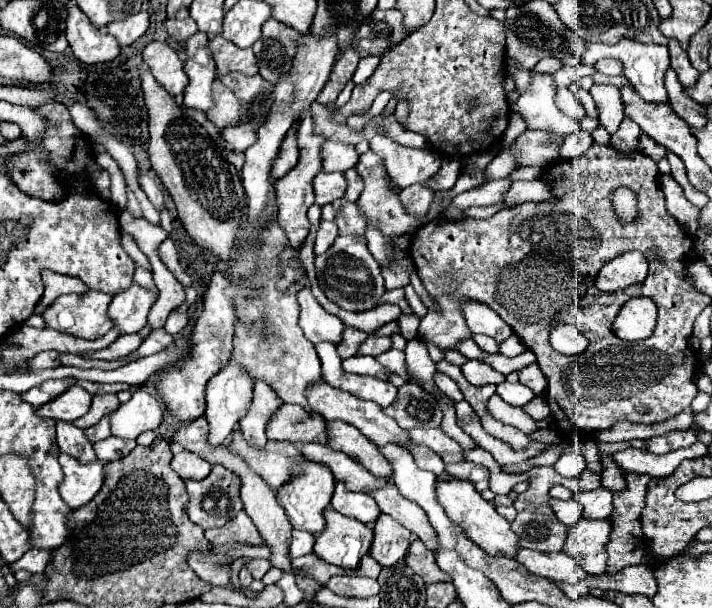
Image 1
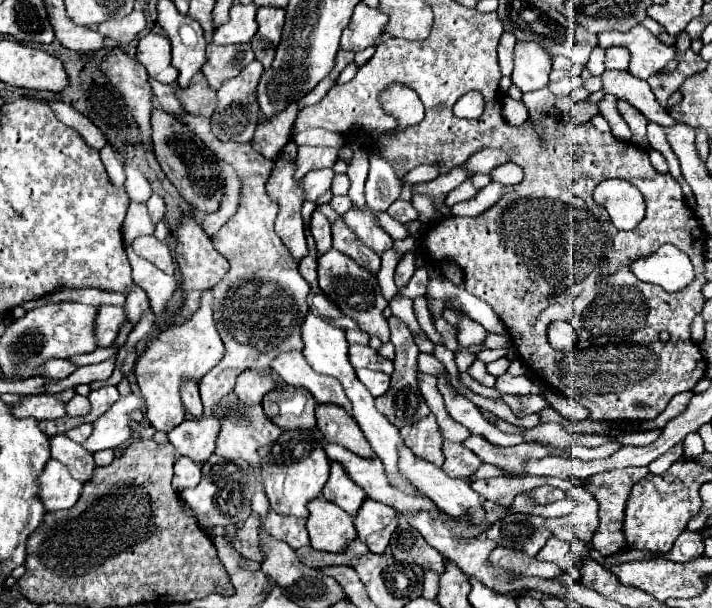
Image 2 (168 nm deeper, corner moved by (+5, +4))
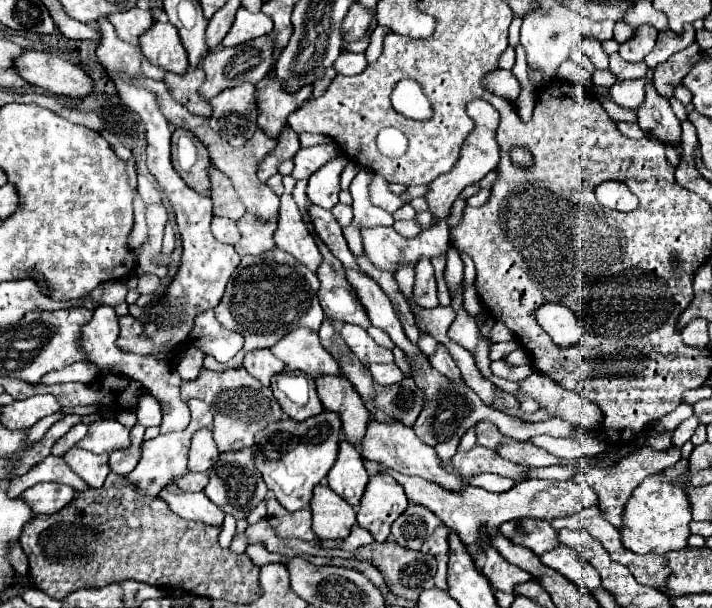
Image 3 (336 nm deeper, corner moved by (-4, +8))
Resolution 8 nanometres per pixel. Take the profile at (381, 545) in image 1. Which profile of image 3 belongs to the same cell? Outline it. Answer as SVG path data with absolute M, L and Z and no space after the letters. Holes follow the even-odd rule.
M372 474L364 496L360 500L358 524L366 528L374 540L384 542L390 534L392 522L406 510L408 498L394 478L386 474Z

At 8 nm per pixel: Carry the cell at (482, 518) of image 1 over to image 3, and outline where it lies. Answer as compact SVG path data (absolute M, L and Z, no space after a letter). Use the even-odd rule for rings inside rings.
M370 418L368 422L368 428L366 428L366 434L360 442L360 448L362 448L362 458L364 460L372 460L372 462L378 462L386 468L392 468L400 474L406 474L406 476L420 476L420 478L426 478L430 482L436 482L440 486L446 486L448 490L460 490L464 486L462 478L454 476L454 474L448 474L444 468L440 468L438 464L438 456L434 452L432 446L426 446L416 434L412 428L406 428L402 422L398 420L392 420L392 422L374 422L374 418Z

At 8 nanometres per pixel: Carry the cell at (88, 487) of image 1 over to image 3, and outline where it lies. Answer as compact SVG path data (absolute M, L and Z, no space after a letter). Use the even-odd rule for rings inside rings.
M42 482L24 490L18 498L26 498L34 514L54 514L74 498L74 488L58 482Z

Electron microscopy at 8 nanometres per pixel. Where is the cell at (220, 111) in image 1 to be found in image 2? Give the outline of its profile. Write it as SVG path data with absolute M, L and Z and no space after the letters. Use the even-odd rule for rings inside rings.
M197 72L187 90L177 90L177 96L183 102L183 108L187 114L205 116L205 118L213 116L217 108L217 92L207 84L209 82L205 80L205 76Z

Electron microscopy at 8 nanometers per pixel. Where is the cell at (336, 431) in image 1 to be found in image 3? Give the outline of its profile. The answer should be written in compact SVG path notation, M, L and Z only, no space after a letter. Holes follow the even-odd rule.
M338 374L338 378L330 378L330 376L314 378L314 382L324 408L340 416L348 442L360 446L360 440L364 438L366 432L366 424L370 420L370 412L366 410L354 386L350 386L350 380Z

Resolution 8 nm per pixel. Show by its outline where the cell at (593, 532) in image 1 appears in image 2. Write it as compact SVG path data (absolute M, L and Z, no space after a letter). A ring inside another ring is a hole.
M551 536L547 540L547 546L543 546L543 550L537 554L537 560L555 562L563 570L569 570L577 558L579 560L589 558L589 544L585 540L579 540L579 538L561 540L557 536Z

